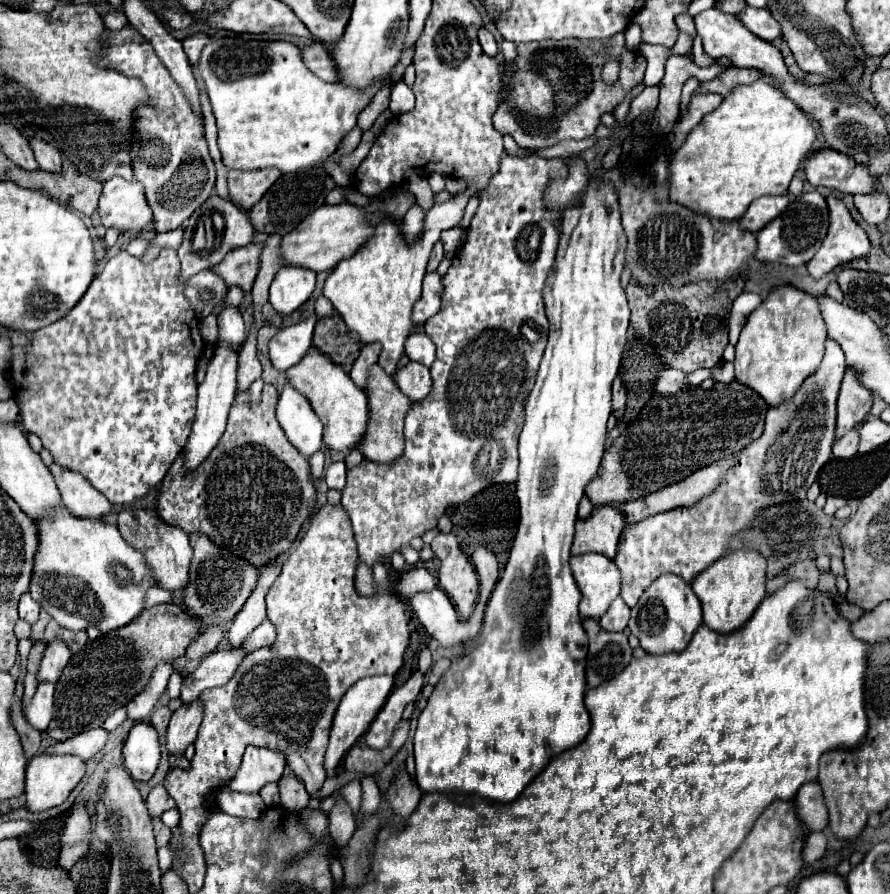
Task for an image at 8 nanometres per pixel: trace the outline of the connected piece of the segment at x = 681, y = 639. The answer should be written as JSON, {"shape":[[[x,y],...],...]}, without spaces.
{"shape":[[[676,574],[660,576],[638,600],[632,608],[628,628],[640,640],[640,646],[648,654],[666,654],[666,652],[682,652],[692,640],[694,632],[702,626],[702,606],[690,584],[686,584]]]}

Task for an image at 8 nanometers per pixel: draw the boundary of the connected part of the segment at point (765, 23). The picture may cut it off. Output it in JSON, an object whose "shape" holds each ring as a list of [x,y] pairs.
{"shape":[[[746,6],[742,12],[736,14],[736,18],[754,36],[758,36],[766,42],[774,42],[776,38],[780,38],[780,24],[776,24],[776,20],[772,20],[772,14],[766,8]]]}

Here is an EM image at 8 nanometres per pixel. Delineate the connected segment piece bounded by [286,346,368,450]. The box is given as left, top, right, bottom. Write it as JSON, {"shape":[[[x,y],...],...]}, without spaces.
{"shape":[[[312,346],[298,364],[286,370],[286,382],[302,396],[306,396],[306,400],[322,420],[326,448],[344,450],[358,446],[358,440],[362,440],[368,426],[368,398],[340,366],[336,366],[326,354],[320,354],[320,350]]]}

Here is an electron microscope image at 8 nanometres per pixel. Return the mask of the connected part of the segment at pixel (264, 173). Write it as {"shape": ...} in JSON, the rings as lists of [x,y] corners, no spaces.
{"shape":[[[230,170],[228,172],[228,190],[232,196],[232,202],[236,206],[242,206],[244,210],[250,210],[264,192],[280,178],[280,170]]]}

